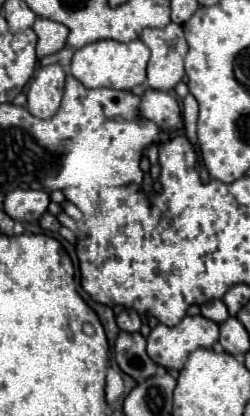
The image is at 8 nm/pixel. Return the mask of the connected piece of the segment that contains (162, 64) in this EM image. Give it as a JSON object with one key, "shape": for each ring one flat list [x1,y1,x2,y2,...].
{"shape":[[168,24,166,28,146,28,140,40,150,48,148,84,154,90,174,90,184,78,184,56,188,44,182,26]]}

